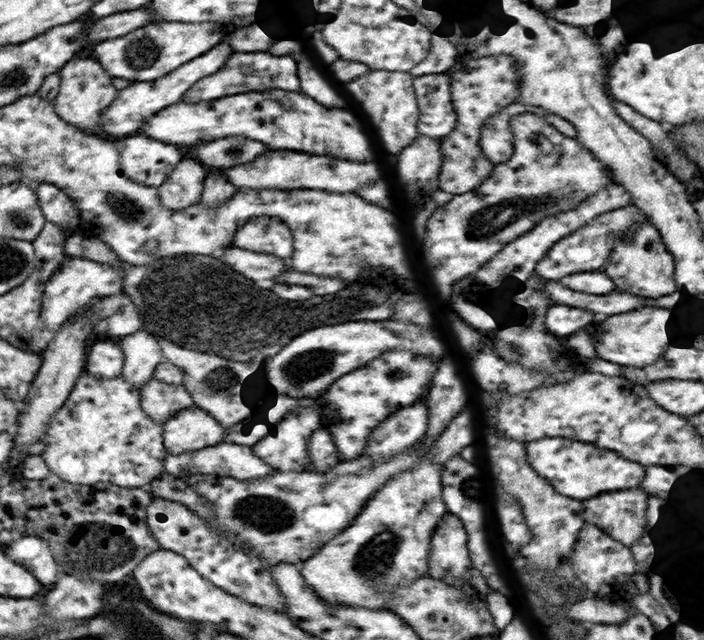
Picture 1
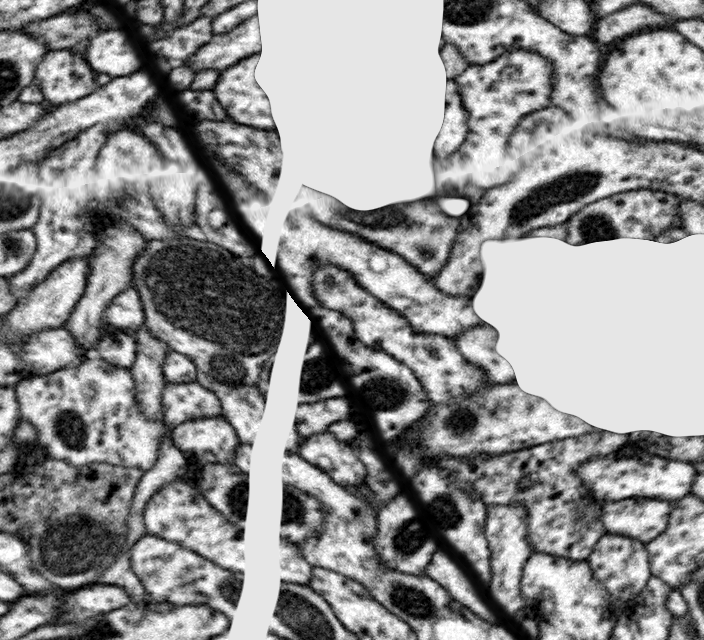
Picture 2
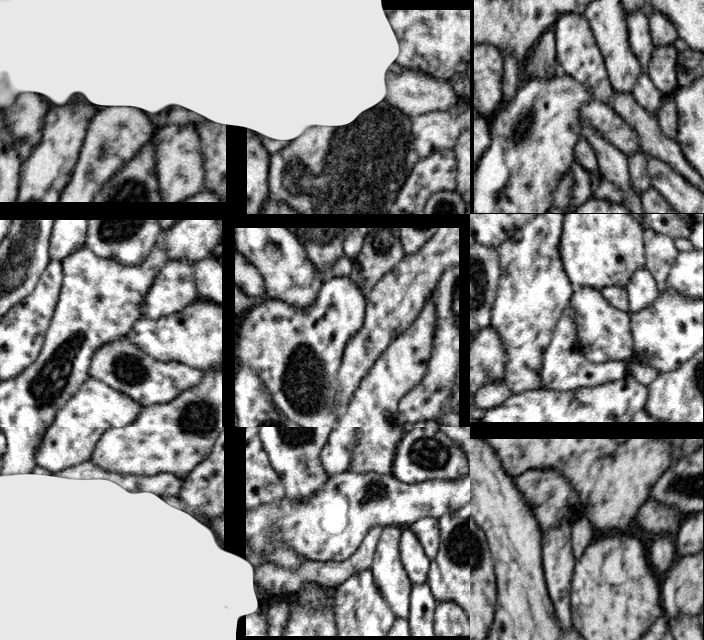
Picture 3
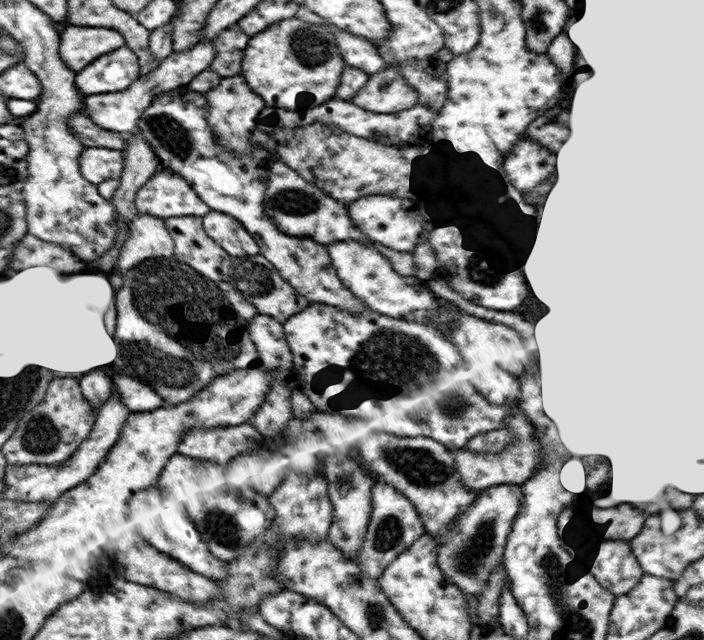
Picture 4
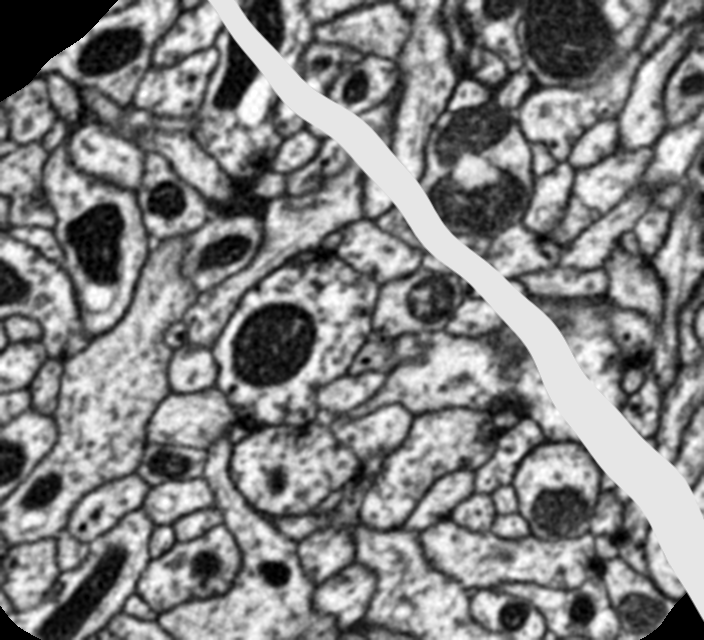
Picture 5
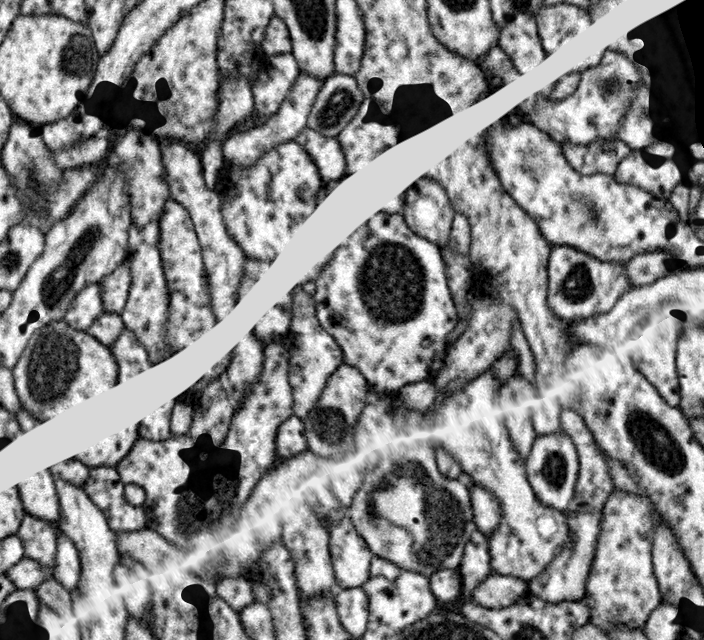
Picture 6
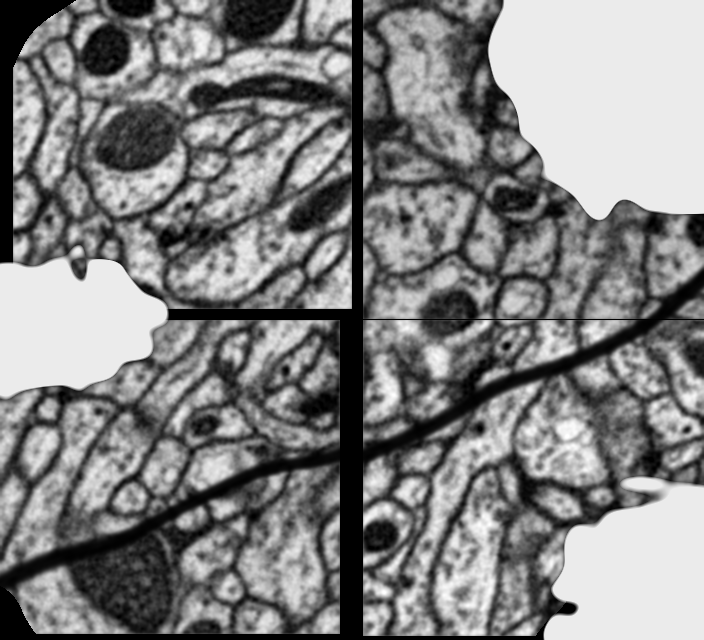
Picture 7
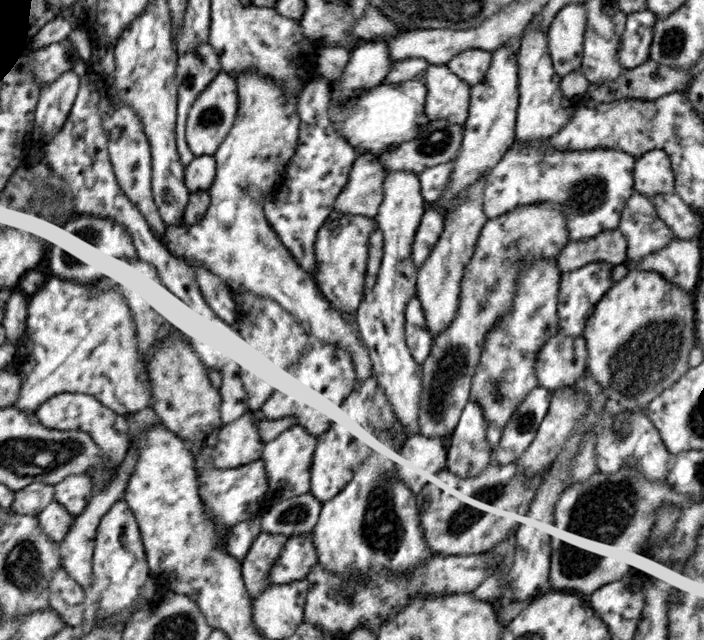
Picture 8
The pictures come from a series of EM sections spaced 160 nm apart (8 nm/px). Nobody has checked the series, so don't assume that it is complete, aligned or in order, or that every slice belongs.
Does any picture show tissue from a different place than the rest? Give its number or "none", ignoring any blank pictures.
none

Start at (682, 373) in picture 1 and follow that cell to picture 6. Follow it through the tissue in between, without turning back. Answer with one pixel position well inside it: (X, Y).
(351, 35)

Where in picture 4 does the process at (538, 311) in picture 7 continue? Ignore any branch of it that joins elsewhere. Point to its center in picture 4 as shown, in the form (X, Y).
(496, 385)

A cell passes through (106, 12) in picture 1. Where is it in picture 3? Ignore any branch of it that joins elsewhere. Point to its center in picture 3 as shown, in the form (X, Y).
(637, 23)

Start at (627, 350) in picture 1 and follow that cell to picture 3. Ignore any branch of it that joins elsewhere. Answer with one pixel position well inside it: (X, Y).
(387, 569)

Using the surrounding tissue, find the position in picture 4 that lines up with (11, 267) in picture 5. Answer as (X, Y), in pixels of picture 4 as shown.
(544, 596)

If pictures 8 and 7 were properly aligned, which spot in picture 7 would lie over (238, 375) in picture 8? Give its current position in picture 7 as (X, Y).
(497, 356)

